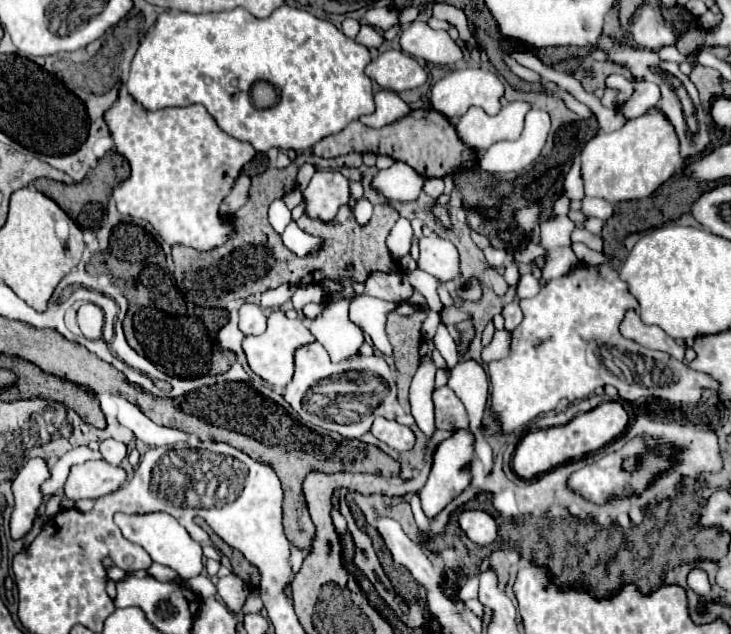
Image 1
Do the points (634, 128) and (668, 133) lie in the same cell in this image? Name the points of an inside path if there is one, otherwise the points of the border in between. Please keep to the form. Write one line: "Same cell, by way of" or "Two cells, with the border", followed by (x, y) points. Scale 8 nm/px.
Same cell, by way of (651, 132)

